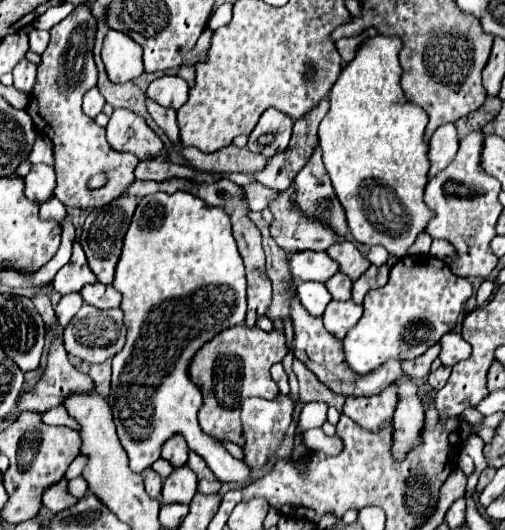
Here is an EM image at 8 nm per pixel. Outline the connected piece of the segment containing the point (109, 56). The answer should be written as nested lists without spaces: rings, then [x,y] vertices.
[[[110,29],[102,47],[102,61],[108,77],[114,83],[126,83],[144,73],[142,47],[138,47],[128,35]]]

